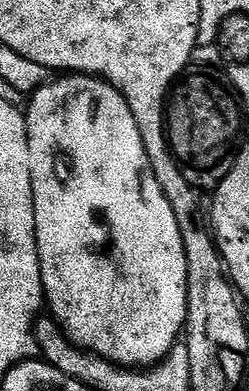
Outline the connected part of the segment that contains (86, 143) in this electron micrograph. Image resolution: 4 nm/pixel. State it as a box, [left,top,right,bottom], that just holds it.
[24,74,187,370]

